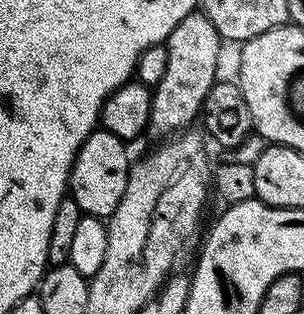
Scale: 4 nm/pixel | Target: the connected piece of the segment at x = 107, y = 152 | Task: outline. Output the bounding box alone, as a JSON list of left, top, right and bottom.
[69,127,132,219]

